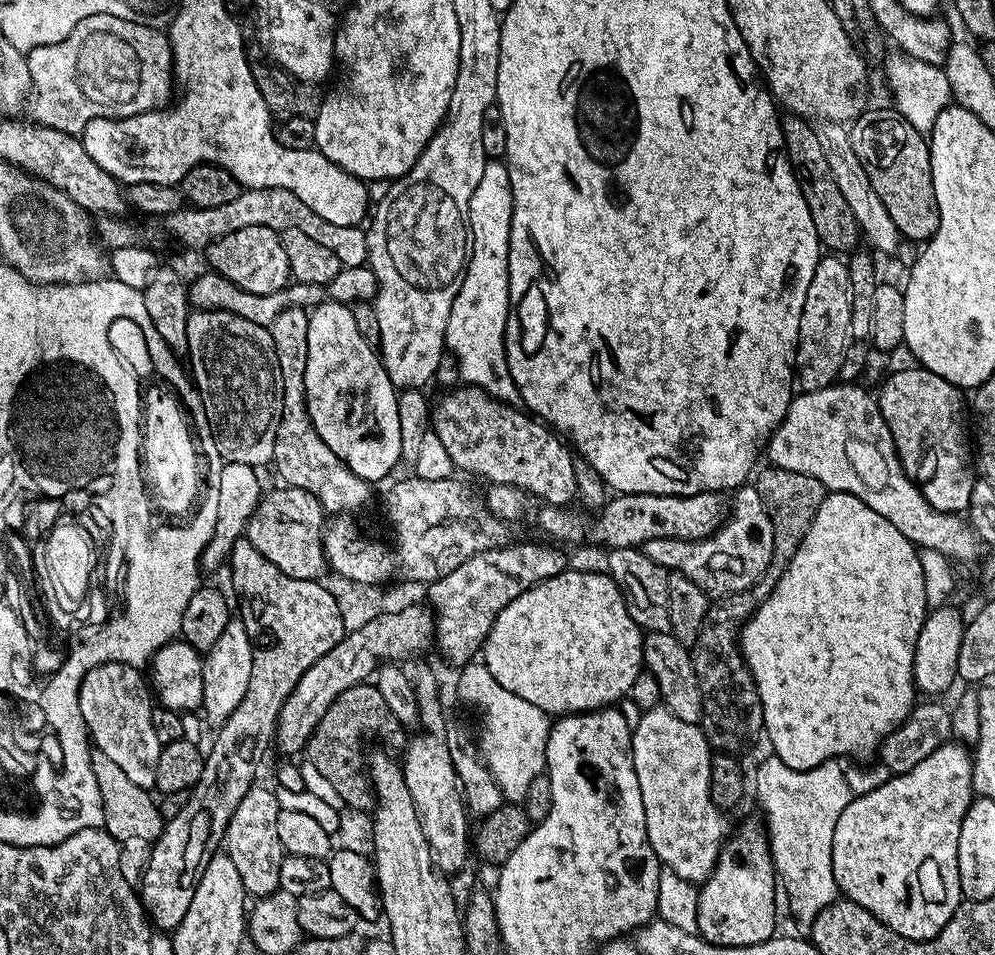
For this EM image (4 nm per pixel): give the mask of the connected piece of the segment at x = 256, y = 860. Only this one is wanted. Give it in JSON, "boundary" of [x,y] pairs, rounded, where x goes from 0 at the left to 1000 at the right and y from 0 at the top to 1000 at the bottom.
{"boundary":[[[254,823],[247,836],[239,840],[239,848],[235,848],[229,868],[225,870],[224,887],[227,889],[227,895],[235,903],[239,919],[243,919],[243,928],[250,939],[270,938],[281,929],[280,909],[287,895],[279,877],[281,849],[272,824]]]}

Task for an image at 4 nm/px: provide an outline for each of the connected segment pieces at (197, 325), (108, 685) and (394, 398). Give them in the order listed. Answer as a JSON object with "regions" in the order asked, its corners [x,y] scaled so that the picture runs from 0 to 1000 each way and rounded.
{"regions":[[[[193,325],[189,328],[187,354],[187,377],[190,377],[188,380],[191,382],[193,401],[201,410],[203,425],[209,439],[209,452],[219,467],[222,483],[254,488],[262,488],[261,486],[265,485],[268,487],[275,475],[277,451],[285,424],[283,392],[272,347],[255,337],[247,337],[247,333],[239,333],[230,327]]],[[[99,695],[84,707],[80,742],[91,778],[107,794],[112,794],[131,819],[150,827],[157,823],[157,803],[163,782],[155,770],[154,740],[155,729],[142,701],[129,695]]],[[[327,313],[326,317],[319,318],[313,324],[310,332],[310,361],[308,362],[308,400],[306,401],[306,416],[308,417],[308,425],[310,432],[314,439],[316,450],[320,450],[320,454],[324,459],[324,463],[328,463],[328,467],[332,467],[332,471],[336,471],[336,475],[350,491],[356,496],[360,496],[360,501],[371,505],[379,505],[378,503],[386,503],[394,494],[397,486],[403,485],[402,472],[404,471],[404,453],[400,451],[400,408],[392,400],[392,396],[386,386],[386,379],[382,376],[379,365],[375,361],[368,358],[368,354],[364,354],[364,350],[360,350],[360,341],[356,338],[356,329],[353,321],[348,318],[342,318],[338,314]]]]}

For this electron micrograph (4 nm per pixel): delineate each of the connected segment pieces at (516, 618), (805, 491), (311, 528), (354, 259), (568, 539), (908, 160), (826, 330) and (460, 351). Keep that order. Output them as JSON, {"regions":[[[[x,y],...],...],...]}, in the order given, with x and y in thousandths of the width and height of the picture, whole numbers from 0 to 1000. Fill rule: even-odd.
{"regions":[[[[569,597],[541,614],[529,618],[529,622],[517,626],[517,630],[513,630],[513,635],[509,635],[503,640],[501,647],[496,647],[496,655],[492,655],[490,666],[484,675],[484,693],[492,702],[492,706],[496,706],[496,714],[501,714],[501,718],[509,718],[509,723],[513,723],[513,727],[521,727],[521,731],[529,731],[529,735],[537,735],[537,739],[541,739],[541,743],[550,746],[559,752],[572,748],[598,746],[604,741],[618,738],[623,735],[619,733],[625,731],[627,733],[632,728],[637,712],[641,710],[647,699],[648,663],[639,654],[637,647],[633,647],[629,630],[615,604],[606,598],[603,599]]],[[[775,488],[766,490],[759,495],[758,509],[766,521],[766,530],[770,530],[770,538],[774,538],[774,551],[778,551],[778,576],[774,593],[770,593],[766,608],[767,615],[774,618],[794,593],[794,584],[802,580],[802,572],[806,572],[806,563],[810,563],[814,547],[818,547],[822,538],[822,530],[826,530],[830,513],[826,505],[822,505],[822,501],[814,501],[814,496],[802,496],[798,492],[786,492]]],[[[280,509],[261,520],[246,553],[246,564],[269,587],[278,593],[288,604],[299,608],[321,607],[330,599],[324,552],[328,537],[316,517],[303,511]]],[[[245,197],[235,207],[235,212],[227,212],[223,216],[210,218],[194,218],[183,216],[180,221],[164,227],[165,243],[173,251],[178,251],[185,260],[201,260],[208,262],[211,253],[223,249],[226,245],[235,245],[235,241],[243,241],[246,237],[271,237],[271,241],[282,244],[292,239],[304,241],[304,245],[318,250],[340,269],[340,274],[348,281],[365,281],[370,271],[370,249],[367,240],[362,237],[336,237],[336,232],[328,232],[299,203],[291,203],[291,199],[282,197]]],[[[496,507],[489,513],[489,530],[502,545],[536,545],[549,560],[556,561],[551,563],[564,565],[559,566],[564,571],[596,565],[599,570],[608,570],[611,576],[645,572],[654,565],[709,565],[719,559],[734,539],[734,524],[727,515],[703,515],[696,519],[628,515],[616,518],[603,535],[594,540],[579,530],[541,527],[539,520],[516,507]]],[[[878,113],[870,115],[855,131],[858,161],[862,161],[862,170],[866,170],[866,178],[870,178],[870,186],[874,186],[874,195],[878,195],[882,207],[886,207],[886,216],[890,216],[894,228],[898,228],[898,237],[903,237],[906,248],[913,253],[922,253],[921,251],[931,253],[941,244],[945,231],[939,207],[939,186],[935,174],[933,147],[906,120],[895,117],[895,121],[888,113]]],[[[827,267],[814,293],[806,333],[803,334],[798,390],[807,409],[817,410],[841,401],[849,366],[854,358],[856,327],[857,309],[851,275],[843,267]]],[[[494,165],[487,171],[484,187],[472,207],[470,221],[470,241],[472,260],[470,274],[464,291],[464,299],[456,312],[456,320],[452,325],[452,333],[448,341],[446,358],[462,385],[462,398],[467,403],[483,406],[491,410],[497,419],[519,421],[523,419],[523,410],[517,404],[517,396],[511,386],[509,375],[509,333],[511,332],[511,267],[513,266],[513,232],[515,231],[515,200],[513,199],[513,182],[510,171],[503,165]]]]}

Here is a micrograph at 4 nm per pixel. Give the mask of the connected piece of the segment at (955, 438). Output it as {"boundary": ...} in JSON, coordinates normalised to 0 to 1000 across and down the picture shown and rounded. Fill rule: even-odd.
{"boundary":[[[924,383],[907,385],[895,393],[882,409],[882,418],[909,494],[924,509],[939,534],[972,537],[975,513],[979,513],[983,498],[979,493],[979,473],[973,470],[973,452],[969,449],[966,407]]]}

